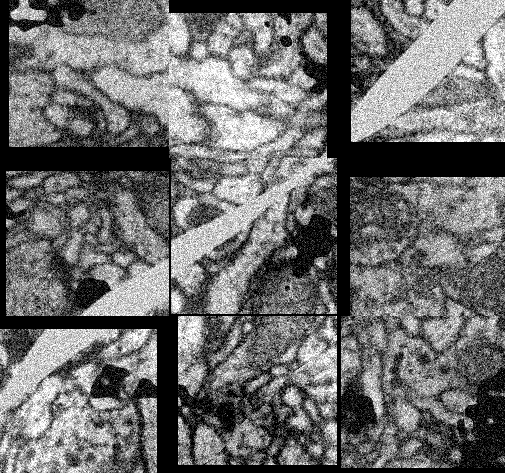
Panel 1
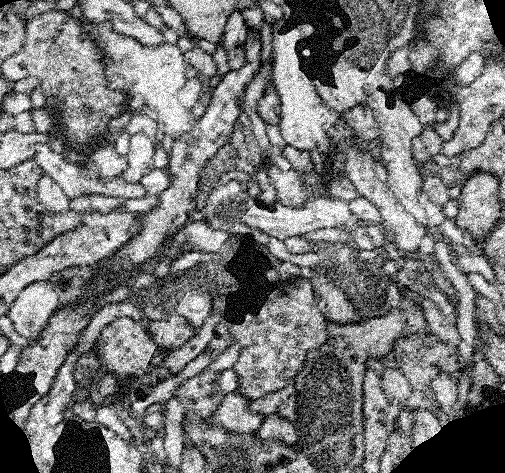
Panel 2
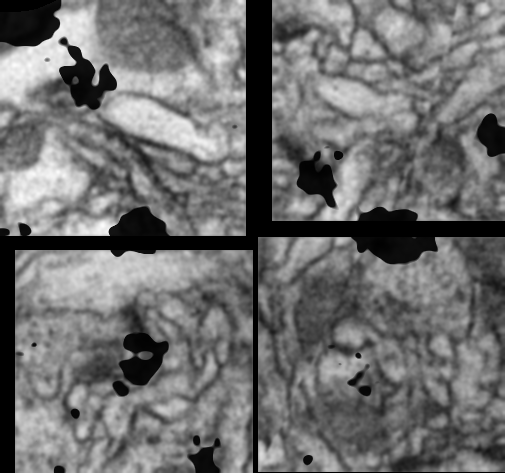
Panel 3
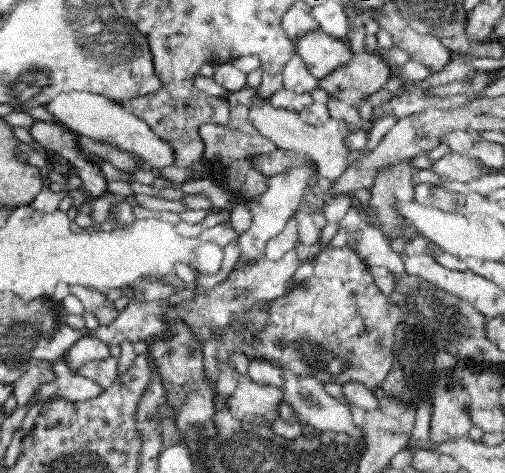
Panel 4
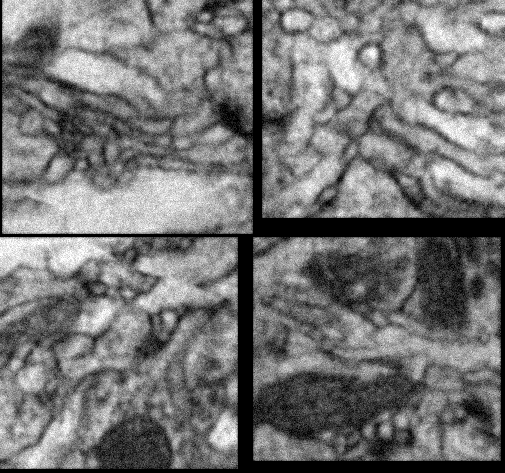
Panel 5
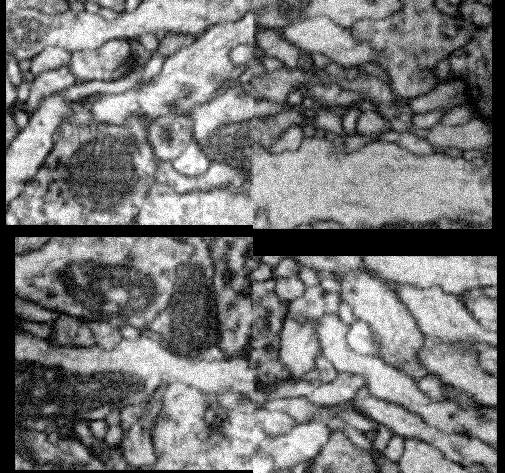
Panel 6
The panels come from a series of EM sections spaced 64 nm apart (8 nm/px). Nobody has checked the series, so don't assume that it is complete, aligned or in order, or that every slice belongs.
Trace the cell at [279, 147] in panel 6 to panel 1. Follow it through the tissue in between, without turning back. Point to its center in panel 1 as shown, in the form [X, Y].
[61, 182]

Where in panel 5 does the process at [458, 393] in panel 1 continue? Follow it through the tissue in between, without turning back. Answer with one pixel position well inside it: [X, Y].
[483, 376]

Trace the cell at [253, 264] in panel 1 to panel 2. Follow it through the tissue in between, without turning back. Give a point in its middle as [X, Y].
[280, 223]

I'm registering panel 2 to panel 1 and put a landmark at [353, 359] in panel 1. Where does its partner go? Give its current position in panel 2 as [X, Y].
[177, 339]

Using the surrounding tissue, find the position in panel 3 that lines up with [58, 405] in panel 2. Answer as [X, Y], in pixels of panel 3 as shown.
[362, 465]

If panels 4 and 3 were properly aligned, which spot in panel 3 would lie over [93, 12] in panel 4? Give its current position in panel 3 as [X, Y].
[130, 12]

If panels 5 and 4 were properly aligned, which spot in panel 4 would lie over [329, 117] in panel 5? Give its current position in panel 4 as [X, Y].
[309, 200]

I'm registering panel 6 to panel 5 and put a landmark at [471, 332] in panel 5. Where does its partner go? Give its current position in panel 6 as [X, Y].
[218, 353]

